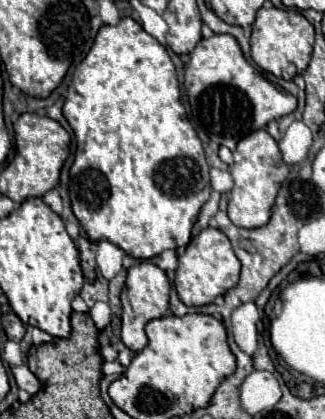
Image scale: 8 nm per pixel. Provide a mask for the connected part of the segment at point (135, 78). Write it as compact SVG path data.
M130 16L122 18L114 26L102 26L92 48L90 48L90 52L88 52L88 56L74 70L72 84L68 88L68 96L66 96L66 102L64 102L64 118L72 126L74 136L78 132L78 156L74 154L74 164L70 168L68 192L70 192L74 216L78 218L80 226L86 230L88 238L94 240L94 242L108 240L108 242L116 244L118 248L122 248L128 256L138 258L138 260L148 260L152 256L162 254L164 250L176 250L180 246L186 246L190 242L190 232L192 232L192 226L198 220L200 208L204 206L204 202L210 196L210 176L208 176L210 166L206 162L200 138L196 136L192 124L186 122L186 110L184 110L184 104L180 100L180 84L178 84L176 70L174 70L174 64L172 64L166 48Z

